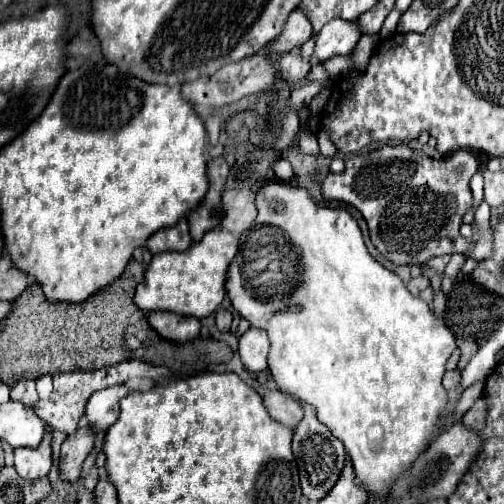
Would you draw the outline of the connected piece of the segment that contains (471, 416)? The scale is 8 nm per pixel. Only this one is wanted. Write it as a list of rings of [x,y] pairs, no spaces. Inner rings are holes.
[[[481,398],[481,400],[477,400],[473,406],[471,406],[471,410],[461,418],[461,422],[465,424],[465,426],[469,426],[471,430],[483,430],[485,428],[485,424],[487,424],[487,402]]]

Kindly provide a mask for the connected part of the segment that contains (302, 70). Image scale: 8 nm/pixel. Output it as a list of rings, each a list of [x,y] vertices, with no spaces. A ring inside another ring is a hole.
[[[291,50],[291,52],[283,54],[281,72],[289,82],[297,84],[299,80],[303,80],[309,74],[309,70],[311,70],[311,66],[309,66],[309,62],[303,62],[299,50]]]

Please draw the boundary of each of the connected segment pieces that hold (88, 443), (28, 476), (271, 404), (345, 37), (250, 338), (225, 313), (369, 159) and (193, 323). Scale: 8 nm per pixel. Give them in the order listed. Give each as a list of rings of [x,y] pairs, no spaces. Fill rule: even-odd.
[[[81,426],[65,438],[61,444],[61,478],[75,484],[83,470],[83,462],[93,450],[95,430],[91,426]]]
[[[51,434],[43,438],[39,448],[17,448],[15,450],[15,470],[25,480],[37,480],[51,470]]]
[[[269,390],[263,396],[263,404],[269,410],[271,418],[285,424],[287,428],[295,428],[299,424],[299,420],[303,418],[303,406],[291,398],[287,398],[285,394],[281,394],[279,390]]]
[[[341,18],[331,20],[315,38],[315,58],[323,64],[333,56],[347,56],[355,50],[359,36],[357,22],[343,22]]]
[[[249,328],[239,338],[239,356],[249,372],[267,370],[267,354],[269,354],[269,338],[265,330]]]
[[[219,310],[215,314],[215,324],[217,324],[219,332],[229,332],[229,328],[231,328],[231,312],[229,310]]]
[[[411,150],[411,156],[405,158],[395,158],[395,160],[383,160],[379,162],[375,156],[369,152],[357,154],[345,162],[345,170],[341,174],[327,174],[327,178],[321,184],[321,194],[325,200],[337,200],[345,202],[353,208],[357,208],[367,226],[369,226],[369,236],[375,248],[393,264],[401,266],[411,266],[411,264],[425,264],[433,256],[441,254],[467,254],[473,248],[471,238],[463,238],[459,234],[459,226],[463,222],[463,214],[471,208],[471,190],[469,190],[469,180],[477,172],[479,160],[477,154],[471,150],[457,150],[441,160],[435,160],[427,156],[421,150]],[[455,166],[463,166],[463,174],[457,176],[453,174]]]
[[[151,312],[147,320],[163,338],[173,342],[189,342],[197,338],[201,330],[201,322],[193,316],[181,316],[171,312]]]

